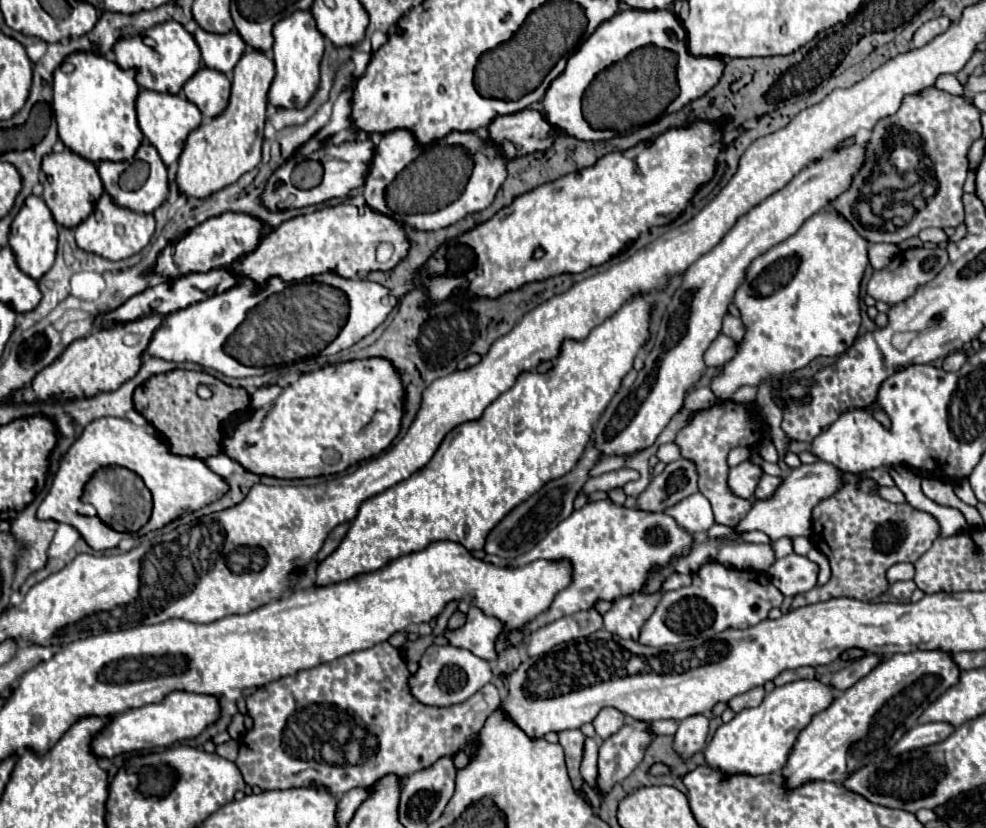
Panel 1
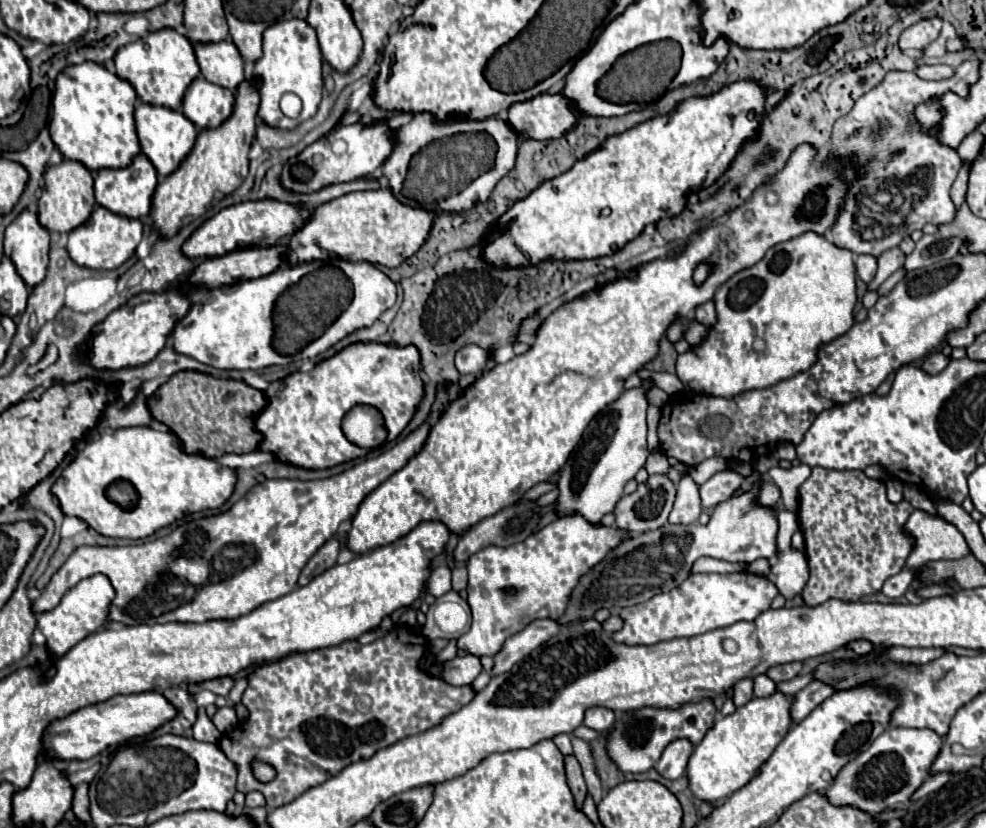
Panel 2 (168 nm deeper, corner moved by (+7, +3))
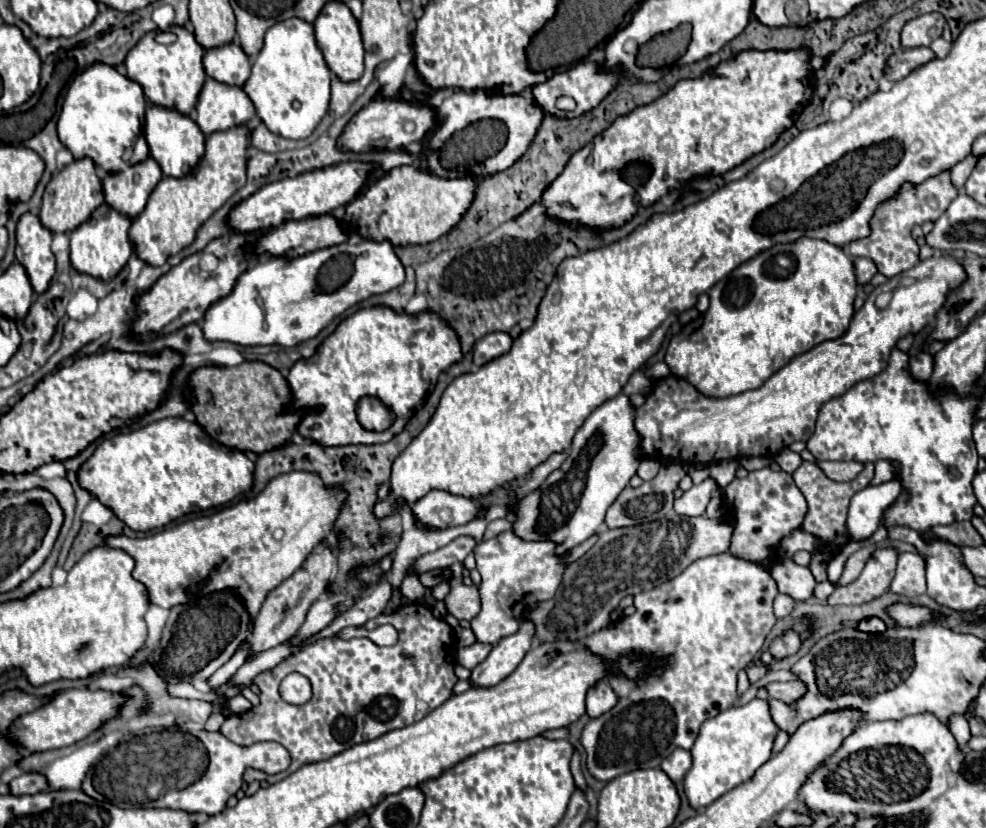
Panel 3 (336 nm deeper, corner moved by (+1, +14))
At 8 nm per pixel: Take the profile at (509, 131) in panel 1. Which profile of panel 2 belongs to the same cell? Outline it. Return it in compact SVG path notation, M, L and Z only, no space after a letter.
M562 93L538 95L524 103L514 103L506 123L526 139L558 139L574 123L578 113Z

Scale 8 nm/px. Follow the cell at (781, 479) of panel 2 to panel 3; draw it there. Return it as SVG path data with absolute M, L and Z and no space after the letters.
M818 462L822 472L836 480L836 482L848 482L858 476L858 472L864 468L862 462Z

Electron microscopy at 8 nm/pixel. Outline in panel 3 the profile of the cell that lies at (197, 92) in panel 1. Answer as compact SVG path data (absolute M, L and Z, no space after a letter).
M212 78L204 82L196 104L196 124L204 136L248 124L254 118L254 104L242 88L220 84Z

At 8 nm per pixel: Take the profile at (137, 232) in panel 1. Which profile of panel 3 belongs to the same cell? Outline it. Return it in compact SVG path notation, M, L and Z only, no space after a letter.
M102 204L100 208L96 208L96 212L70 234L70 264L72 264L72 268L80 274L90 274L102 282L110 282L126 266L128 258L134 252L134 246L128 238L130 224L132 224L130 218L116 212L108 204Z

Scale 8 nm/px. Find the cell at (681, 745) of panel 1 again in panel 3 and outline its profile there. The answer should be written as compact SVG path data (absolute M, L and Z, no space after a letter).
M678 748L678 750L674 750L668 758L662 760L662 766L660 766L660 768L668 774L668 778L670 778L672 782L682 782L682 778L684 778L686 772L690 770L690 766L692 766L692 756L690 756L690 752Z

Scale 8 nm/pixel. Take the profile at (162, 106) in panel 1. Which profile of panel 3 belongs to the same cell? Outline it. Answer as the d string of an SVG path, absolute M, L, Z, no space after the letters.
M150 104L146 110L144 134L150 146L150 156L160 164L164 176L184 178L192 172L192 168L196 168L200 158L204 156L204 134L190 116L182 116L176 110L166 110Z

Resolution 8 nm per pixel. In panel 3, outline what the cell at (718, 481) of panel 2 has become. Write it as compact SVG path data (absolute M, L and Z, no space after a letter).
M708 478L702 484L686 490L680 498L676 498L674 510L680 516L702 516L712 496L722 496L722 488L712 478Z

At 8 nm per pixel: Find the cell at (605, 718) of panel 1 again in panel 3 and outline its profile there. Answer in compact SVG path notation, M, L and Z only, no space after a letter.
M598 680L596 686L592 686L588 690L588 696L586 696L586 714L590 718L598 718L604 712L608 712L610 708L614 708L616 702L618 702L618 698L612 692L612 688L608 686L608 682Z

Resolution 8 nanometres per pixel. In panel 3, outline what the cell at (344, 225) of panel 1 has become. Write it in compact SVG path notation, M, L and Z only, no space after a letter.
M398 166L346 206L344 222L356 222L362 236L378 242L390 240L394 246L428 244L462 220L474 200L476 184L476 176L440 178L418 166Z

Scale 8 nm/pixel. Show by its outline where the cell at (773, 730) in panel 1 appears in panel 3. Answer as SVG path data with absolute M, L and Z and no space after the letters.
M758 698L750 700L746 706L732 706L712 720L706 720L690 750L692 768L684 778L684 792L690 808L698 810L702 806L708 806L738 784L750 780L754 772L764 762L768 762L776 734L778 728L770 718L768 702Z

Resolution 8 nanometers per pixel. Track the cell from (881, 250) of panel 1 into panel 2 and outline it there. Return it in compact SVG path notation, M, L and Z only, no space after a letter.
M856 255L854 259L856 263L856 273L862 281L870 283L876 275L876 269L878 269L878 263L876 263L876 257L874 255Z

